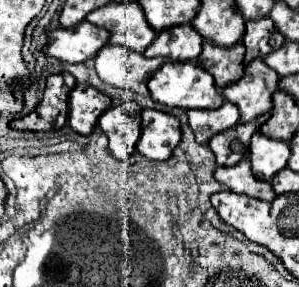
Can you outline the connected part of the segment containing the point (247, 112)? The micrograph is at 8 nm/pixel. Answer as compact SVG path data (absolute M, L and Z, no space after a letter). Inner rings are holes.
M259 58L245 66L245 74L235 84L223 88L223 98L239 108L239 122L251 122L273 108L271 96L279 76Z

